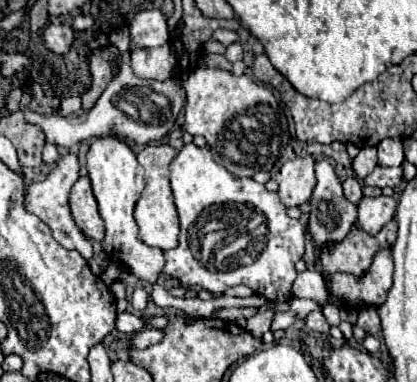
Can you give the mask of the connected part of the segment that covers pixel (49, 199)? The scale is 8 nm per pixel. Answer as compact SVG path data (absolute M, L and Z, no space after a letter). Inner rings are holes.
M67 153L57 161L57 167L45 177L45 181L41 183L33 183L27 187L25 193L25 205L27 209L37 215L53 233L55 241L59 241L65 249L75 249L79 251L79 255L83 259L91 259L93 257L93 247L89 243L89 239L79 231L79 227L73 225L71 221L71 213L69 213L69 191L75 185L75 181L79 179L79 155L77 153Z

